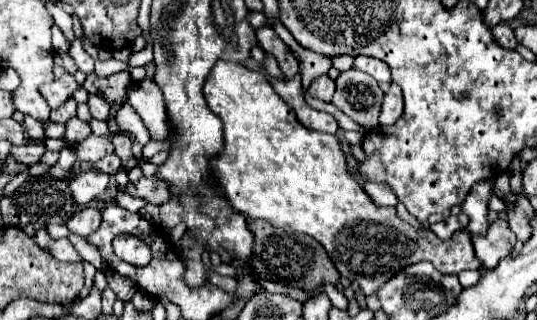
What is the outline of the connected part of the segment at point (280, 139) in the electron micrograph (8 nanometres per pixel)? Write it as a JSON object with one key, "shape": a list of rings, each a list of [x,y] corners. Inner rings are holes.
{"shape":[[[217,60],[209,76],[209,108],[223,122],[223,152],[211,158],[209,166],[231,206],[249,218],[263,218],[287,232],[313,236],[327,250],[339,274],[347,280],[355,280],[365,296],[373,294],[395,272],[421,260],[431,262],[443,274],[459,274],[461,270],[481,268],[467,230],[459,230],[449,240],[441,240],[429,228],[417,230],[399,220],[395,208],[375,206],[367,198],[359,180],[347,170],[339,140],[335,140],[333,134],[319,134],[303,128],[295,118],[293,108],[275,94],[263,74],[247,70],[235,62]]]}

